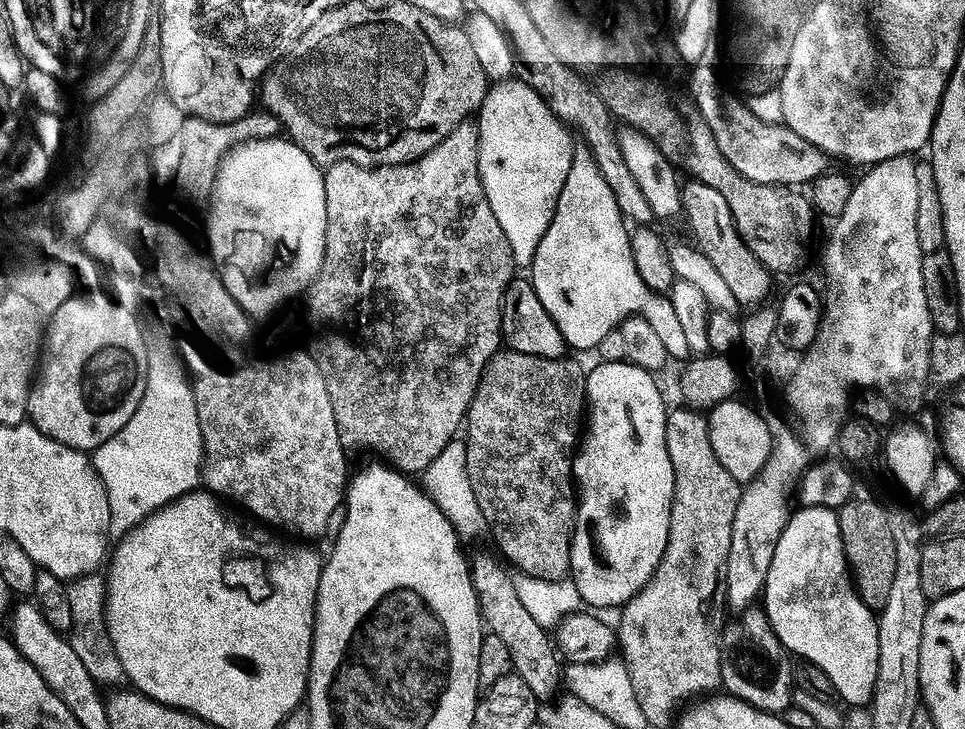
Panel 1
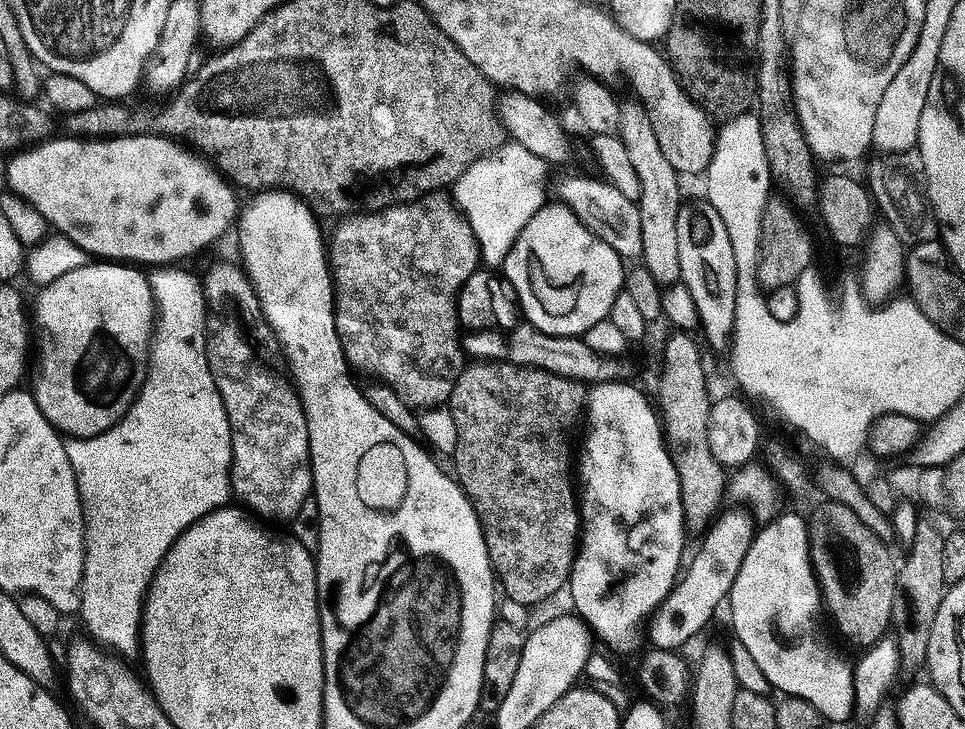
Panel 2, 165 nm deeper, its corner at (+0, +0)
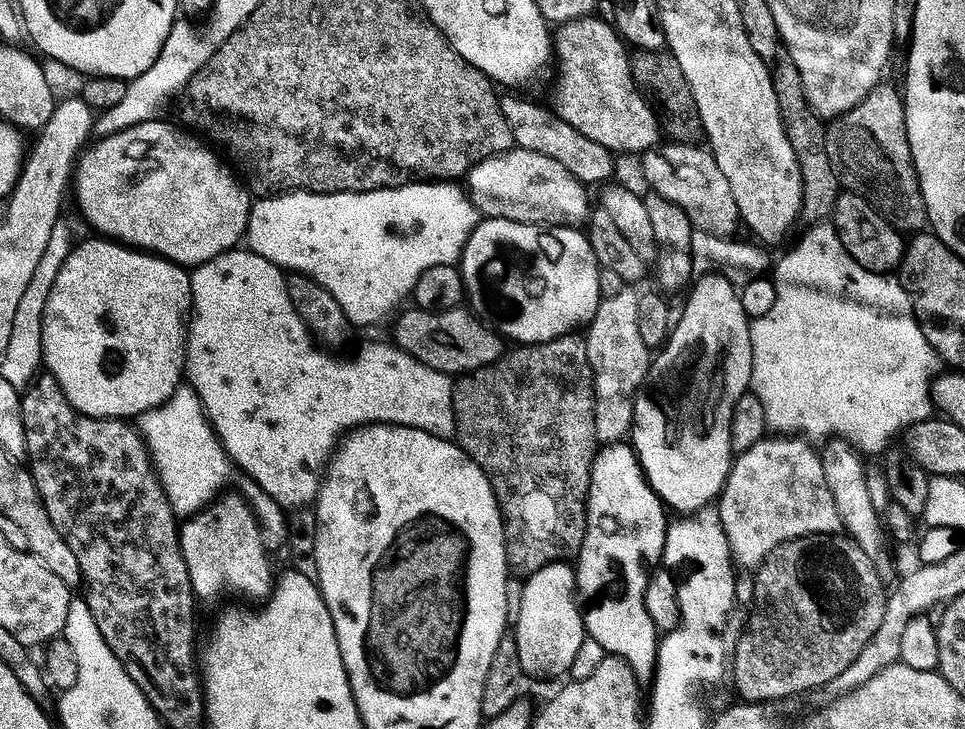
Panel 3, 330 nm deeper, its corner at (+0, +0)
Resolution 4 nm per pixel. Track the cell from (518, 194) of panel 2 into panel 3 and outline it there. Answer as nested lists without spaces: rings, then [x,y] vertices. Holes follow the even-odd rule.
[[[413,182],[404,188],[384,188],[381,191],[372,192],[344,192],[342,195],[314,195],[312,192],[289,192],[282,196],[263,197],[255,201],[251,210],[251,218],[248,219],[248,234],[246,244],[249,251],[266,258],[277,268],[293,272],[297,275],[310,277],[318,285],[329,290],[334,295],[338,304],[342,306],[349,323],[353,327],[364,328],[372,326],[390,315],[404,299],[411,297],[418,286],[418,278],[431,268],[452,266],[459,261],[464,254],[464,247],[476,225],[481,223],[482,216],[475,205],[469,200],[469,194],[456,182]]]

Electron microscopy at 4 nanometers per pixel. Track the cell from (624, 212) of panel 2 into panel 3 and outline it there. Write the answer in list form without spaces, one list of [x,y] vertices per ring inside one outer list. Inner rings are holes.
[[[519,147],[472,168],[466,177],[469,200],[483,217],[540,227],[578,228],[589,221],[592,206],[581,184],[556,159]]]

